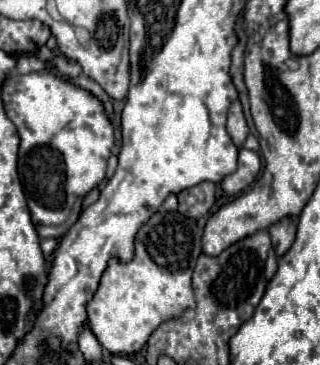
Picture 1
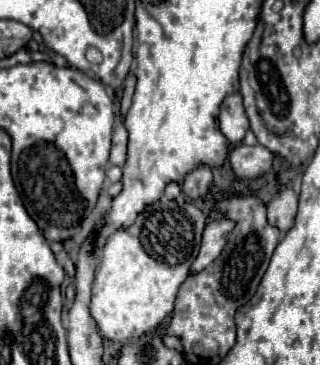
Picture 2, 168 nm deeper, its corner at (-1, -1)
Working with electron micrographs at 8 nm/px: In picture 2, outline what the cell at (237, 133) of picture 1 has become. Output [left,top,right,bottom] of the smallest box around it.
[220,93,248,145]

